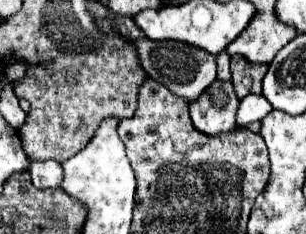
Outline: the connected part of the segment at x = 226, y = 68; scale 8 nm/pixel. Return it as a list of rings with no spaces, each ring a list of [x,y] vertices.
[[[226,51],[220,53],[216,57],[216,61],[218,61],[218,79],[220,81],[230,81],[232,79],[232,75],[230,75],[230,57],[226,55]]]

